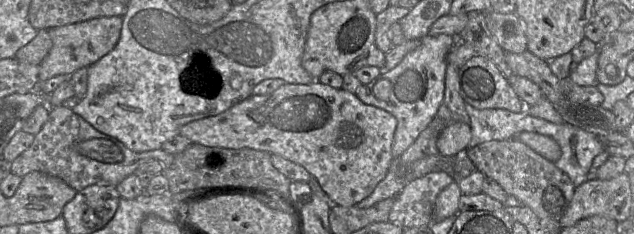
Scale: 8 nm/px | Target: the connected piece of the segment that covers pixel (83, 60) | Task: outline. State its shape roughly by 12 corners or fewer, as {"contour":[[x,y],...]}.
{"contour":[[98,17],[48,29],[52,48],[38,88],[91,66],[119,41],[123,19]]}

